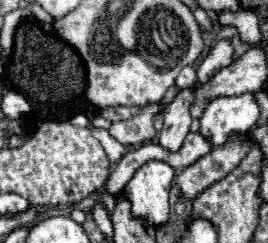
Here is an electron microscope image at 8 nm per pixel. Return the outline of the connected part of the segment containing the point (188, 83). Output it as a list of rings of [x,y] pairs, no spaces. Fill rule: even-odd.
[[[184,67],[180,71],[180,75],[176,77],[176,87],[186,89],[186,87],[192,87],[192,85],[196,85],[196,71],[194,71],[194,67]]]

